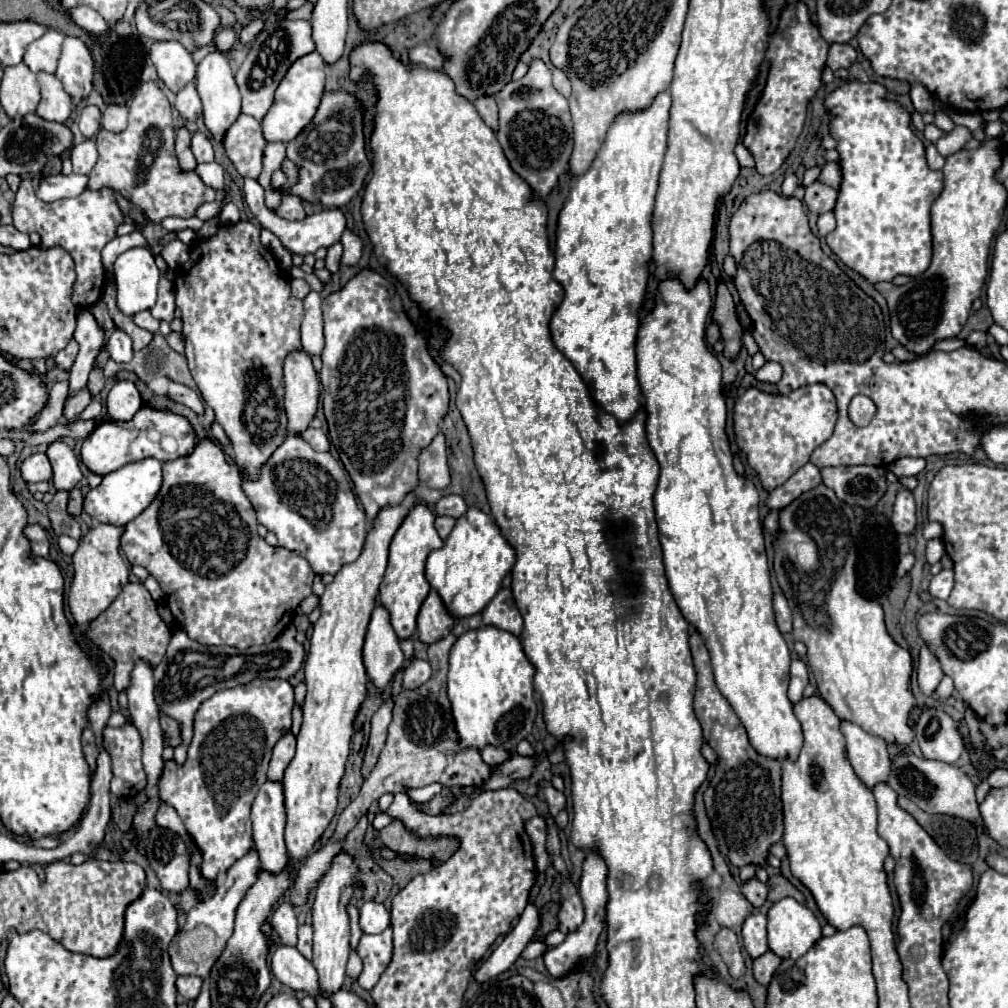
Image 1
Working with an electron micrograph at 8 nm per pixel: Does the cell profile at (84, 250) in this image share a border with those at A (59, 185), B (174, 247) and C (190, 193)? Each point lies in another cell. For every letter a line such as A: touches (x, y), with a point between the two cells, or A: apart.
A: touches (51, 201)
B: apart
C: touches (100, 188)

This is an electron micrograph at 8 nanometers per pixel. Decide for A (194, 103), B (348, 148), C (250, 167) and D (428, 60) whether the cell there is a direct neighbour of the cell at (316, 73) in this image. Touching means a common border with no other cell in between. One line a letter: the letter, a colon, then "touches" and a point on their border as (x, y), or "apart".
A: apart
B: touches (310, 120)
C: touches (262, 132)
D: apart

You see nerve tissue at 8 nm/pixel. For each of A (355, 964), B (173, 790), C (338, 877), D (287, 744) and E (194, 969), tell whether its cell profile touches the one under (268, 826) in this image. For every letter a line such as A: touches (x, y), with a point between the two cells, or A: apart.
A: apart
B: touches (250, 810)
C: apart
D: touches (274, 779)
E: touches (258, 857)

